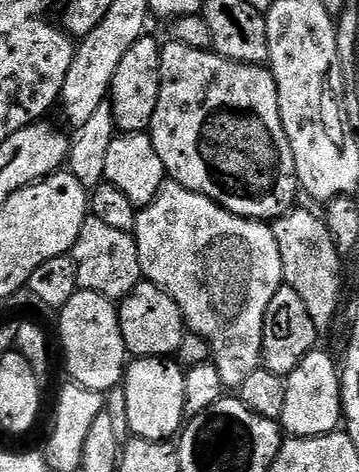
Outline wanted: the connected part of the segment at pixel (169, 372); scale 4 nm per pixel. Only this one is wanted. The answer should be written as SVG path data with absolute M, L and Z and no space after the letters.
M134 358L127 365L121 390L126 397L126 422L133 437L165 442L183 429L187 417L184 408L185 375L186 370L177 361L164 358Z

